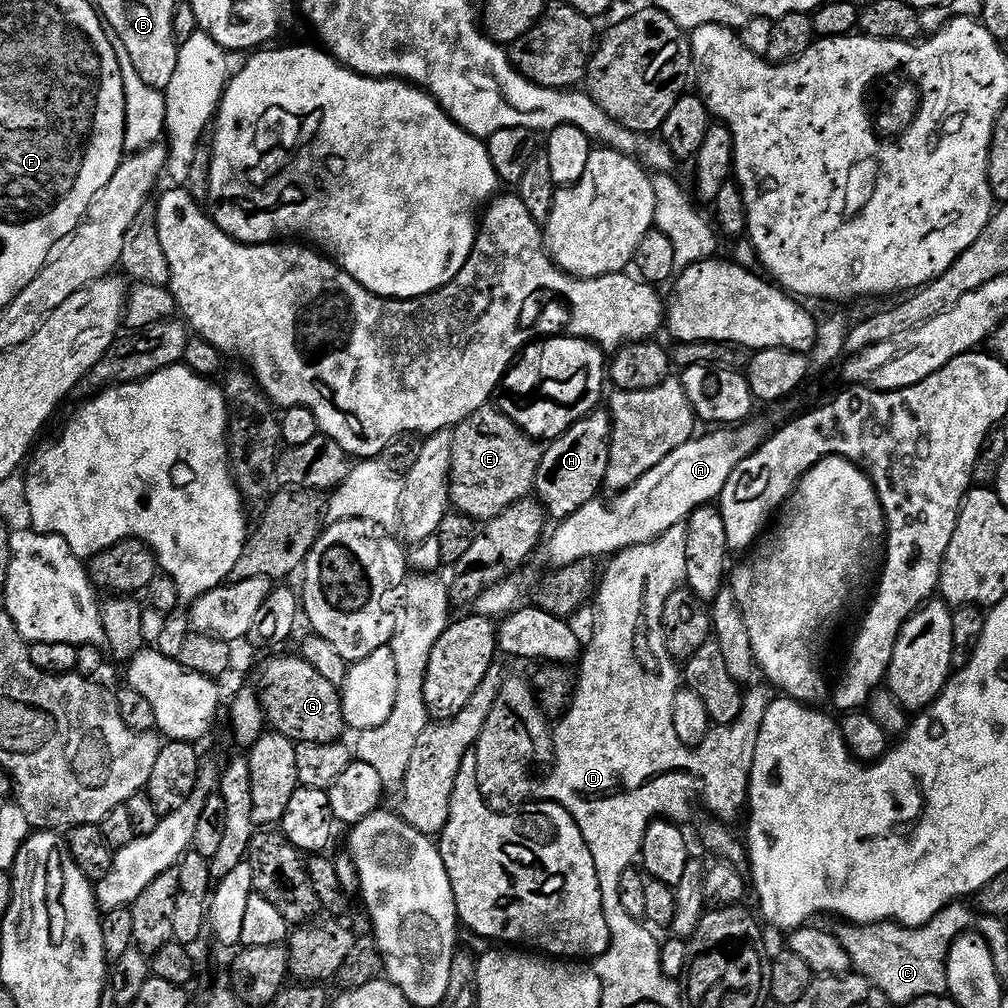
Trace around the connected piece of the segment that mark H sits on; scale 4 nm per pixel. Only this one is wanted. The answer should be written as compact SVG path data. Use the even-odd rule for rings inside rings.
M599 408L580 419L546 447L535 476L535 495L549 517L556 522L573 516L594 500L605 485L611 448L612 420L609 411Z

